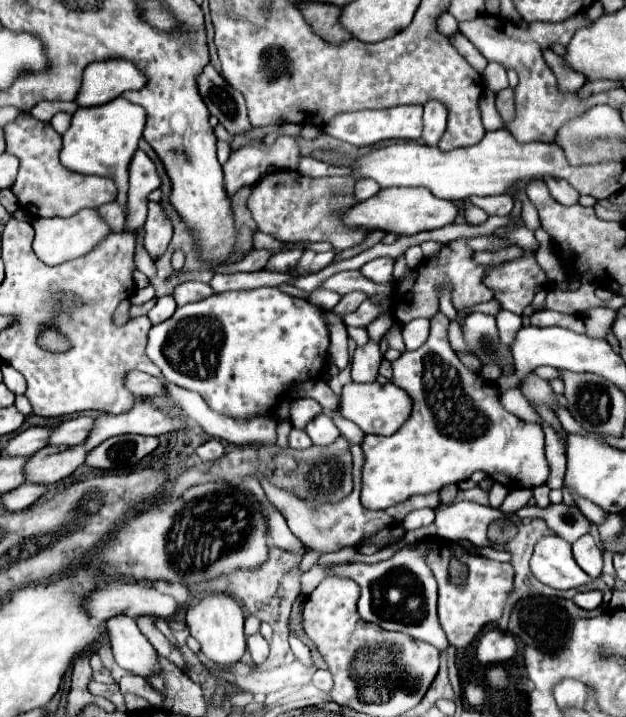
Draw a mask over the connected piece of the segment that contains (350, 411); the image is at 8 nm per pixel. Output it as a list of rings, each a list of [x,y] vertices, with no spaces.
[[[350,382],[344,386],[344,392],[340,396],[340,414],[358,424],[364,430],[364,434],[392,436],[410,418],[410,412],[412,412],[412,398],[408,396],[406,390],[398,388],[392,382],[388,382],[386,386],[380,386],[378,382],[372,384]]]

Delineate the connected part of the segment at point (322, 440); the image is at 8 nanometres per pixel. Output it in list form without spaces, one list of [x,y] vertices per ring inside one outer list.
[[[320,414],[318,418],[314,418],[304,430],[310,436],[310,440],[318,446],[328,446],[340,436],[340,430],[334,426],[332,418],[326,414]]]

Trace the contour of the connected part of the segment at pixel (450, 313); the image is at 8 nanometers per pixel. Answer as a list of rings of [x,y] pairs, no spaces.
[[[441,290],[439,298],[439,310],[448,316],[450,320],[457,320],[459,324],[462,326],[464,320],[459,319],[458,313],[454,308],[452,301],[451,301],[451,292],[450,290]]]

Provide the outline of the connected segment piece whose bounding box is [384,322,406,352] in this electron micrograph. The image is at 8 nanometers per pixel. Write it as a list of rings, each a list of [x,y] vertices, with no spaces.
[[[398,322],[392,324],[392,328],[386,332],[384,340],[388,342],[390,348],[396,348],[396,350],[400,350],[400,352],[406,350],[406,346],[404,346],[404,342],[402,342],[402,326],[400,326]]]

